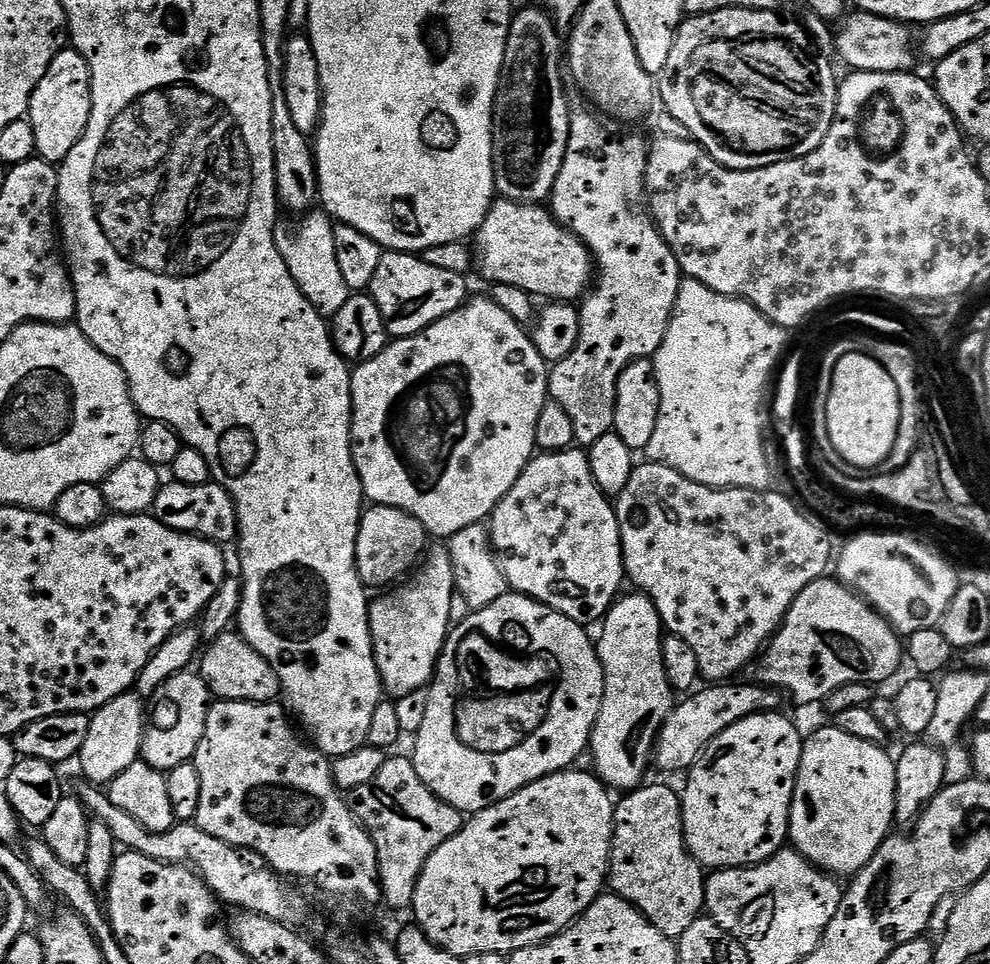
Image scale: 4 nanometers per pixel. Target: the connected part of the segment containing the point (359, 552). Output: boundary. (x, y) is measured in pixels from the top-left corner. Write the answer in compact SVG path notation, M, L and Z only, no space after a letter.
M381 504L369 507L360 517L356 543L356 568L360 571L360 581L372 590L384 590L403 581L421 563L425 555L424 547L428 543L428 531L422 522L418 522L418 518L406 514L401 508Z

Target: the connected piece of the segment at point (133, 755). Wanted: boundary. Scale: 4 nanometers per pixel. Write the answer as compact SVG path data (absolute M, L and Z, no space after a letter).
M132 690L123 692L118 698L106 702L106 706L91 713L90 731L86 733L86 742L82 742L82 750L78 757L80 768L84 771L81 772L83 779L90 784L107 786L114 778L118 778L118 774L122 774L122 770L141 759L140 747L145 723L145 701Z

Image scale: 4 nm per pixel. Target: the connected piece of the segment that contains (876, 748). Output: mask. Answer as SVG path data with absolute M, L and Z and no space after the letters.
M834 726L820 728L805 739L788 823L790 844L810 863L837 878L851 878L861 872L893 831L896 761L884 750L879 744L862 742L862 738L853 738Z

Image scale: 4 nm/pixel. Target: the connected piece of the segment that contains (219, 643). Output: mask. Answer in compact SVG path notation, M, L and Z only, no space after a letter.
M236 630L222 633L203 649L198 660L198 671L206 682L209 693L216 700L271 704L282 692L278 674L272 669L270 662L262 658L262 654L248 644Z

